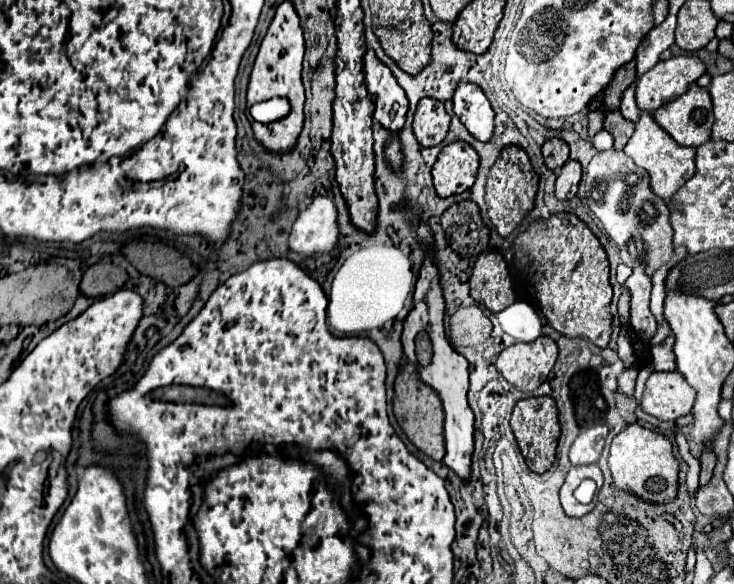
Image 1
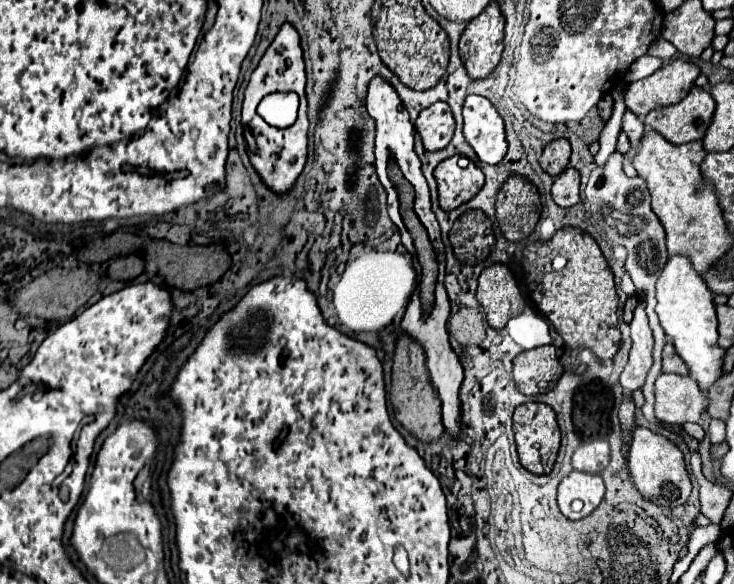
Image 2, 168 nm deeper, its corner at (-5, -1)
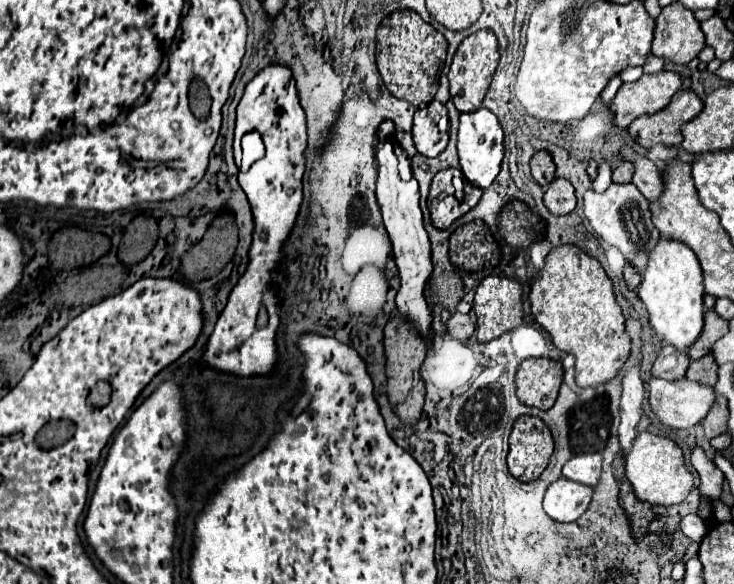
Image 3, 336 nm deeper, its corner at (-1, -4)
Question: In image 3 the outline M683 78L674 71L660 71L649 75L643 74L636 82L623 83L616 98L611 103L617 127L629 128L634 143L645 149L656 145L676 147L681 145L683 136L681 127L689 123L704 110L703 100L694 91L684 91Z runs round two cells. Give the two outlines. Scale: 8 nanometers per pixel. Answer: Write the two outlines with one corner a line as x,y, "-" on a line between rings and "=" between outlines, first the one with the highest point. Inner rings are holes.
662,70
659,73
652,73
652,75
643,74
636,82
623,83
611,103
611,111
615,116
614,121
617,127
629,128
636,118
656,113
667,107
672,96
682,87
683,78
680,73
=
679,89
667,107
632,121
629,134
634,143
645,149
656,145
676,147
681,145
683,140
682,125
698,117
703,110
703,100
694,91

